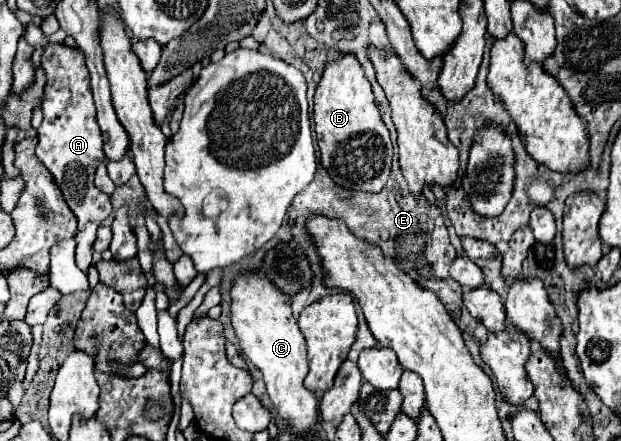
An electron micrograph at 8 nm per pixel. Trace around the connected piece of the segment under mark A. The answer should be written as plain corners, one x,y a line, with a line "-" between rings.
48,44
42,54
42,68
46,70
48,82
42,100
44,120
38,128
38,160
52,172
58,188
64,194
66,204
78,218
76,232
76,264
82,272
88,272
92,264
92,244
96,230
110,216
110,196
94,186
94,170
104,160
102,132
96,122
94,98
90,92
90,74
80,50
68,48
66,44

